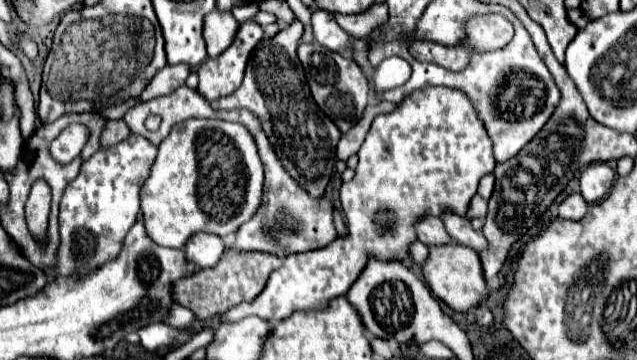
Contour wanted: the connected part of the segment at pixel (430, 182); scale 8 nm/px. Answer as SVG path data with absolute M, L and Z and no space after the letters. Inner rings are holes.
M450 87L414 91L394 113L378 115L366 133L358 159L358 167L372 169L356 167L354 179L340 187L346 235L320 251L284 257L284 265L270 275L264 291L252 303L240 303L226 311L218 319L220 323L234 323L250 315L278 323L294 311L324 309L332 297L348 293L368 257L380 257L380 261L410 259L408 247L418 239L414 223L422 217L442 217L444 213L466 217L478 181L496 167L484 123L476 117L470 99Z

